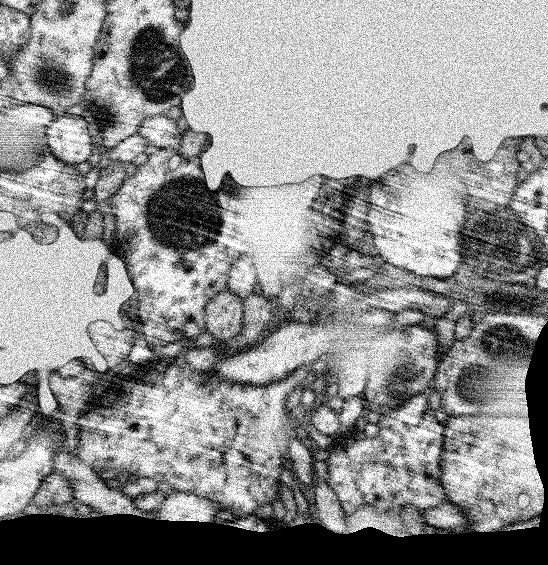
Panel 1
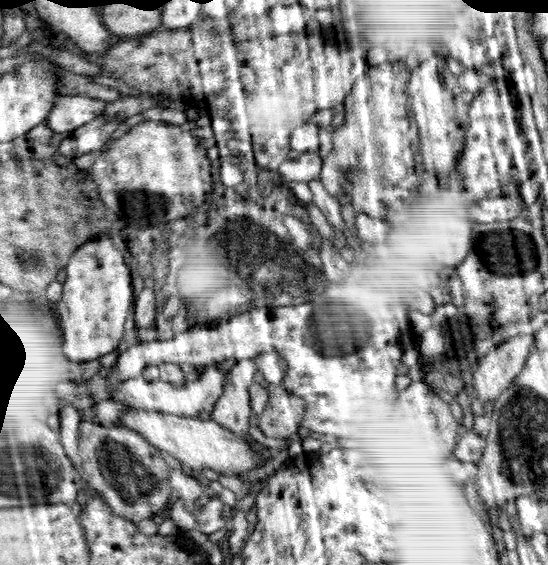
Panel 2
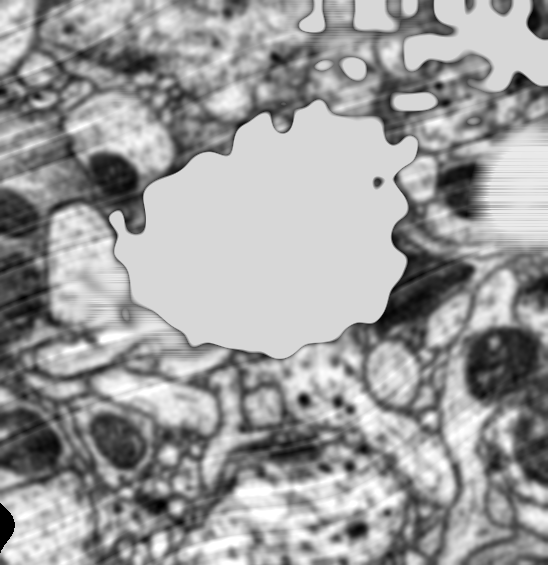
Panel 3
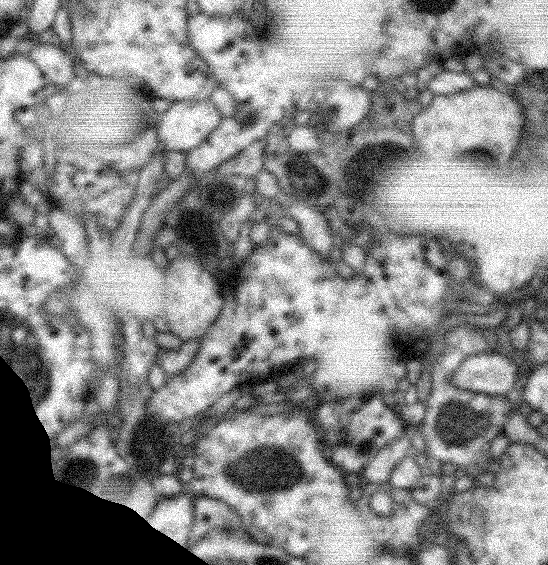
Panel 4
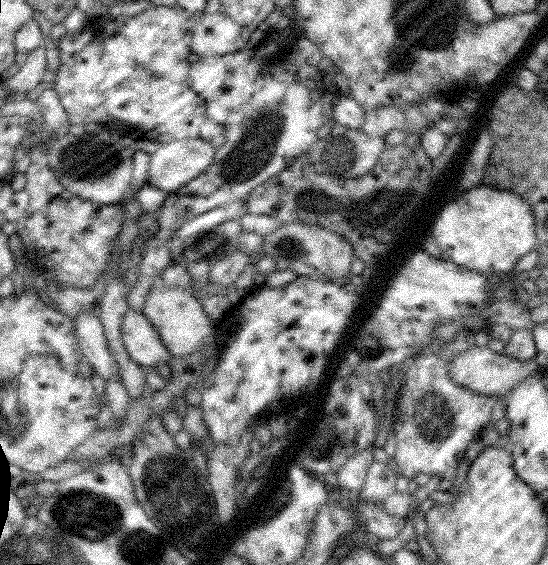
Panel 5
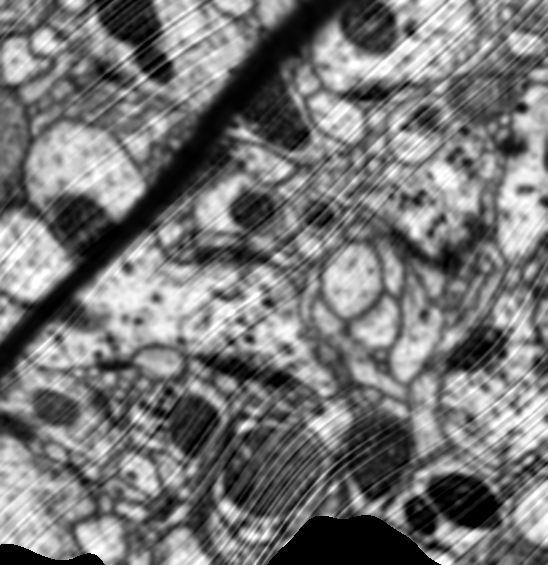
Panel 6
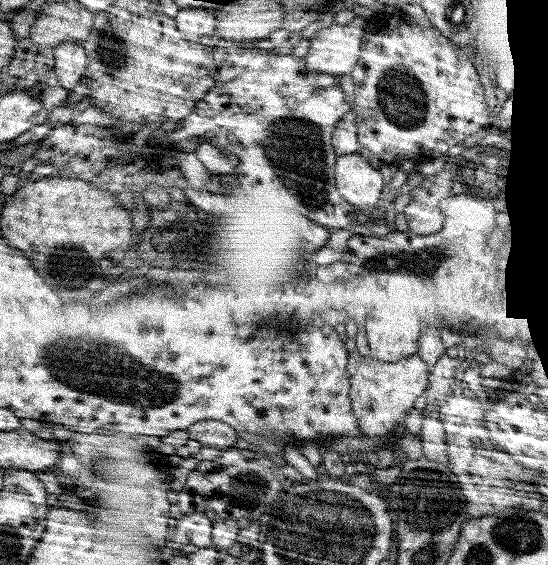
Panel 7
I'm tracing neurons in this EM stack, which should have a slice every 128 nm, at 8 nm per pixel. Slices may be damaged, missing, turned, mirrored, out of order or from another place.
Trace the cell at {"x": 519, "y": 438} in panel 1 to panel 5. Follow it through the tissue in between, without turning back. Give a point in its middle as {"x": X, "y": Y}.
{"x": 496, "y": 528}

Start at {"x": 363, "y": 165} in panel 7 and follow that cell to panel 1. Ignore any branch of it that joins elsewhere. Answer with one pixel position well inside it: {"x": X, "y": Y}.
{"x": 69, "y": 136}

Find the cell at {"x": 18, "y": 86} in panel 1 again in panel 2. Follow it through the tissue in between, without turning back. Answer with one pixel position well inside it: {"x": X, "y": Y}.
{"x": 436, "y": 99}

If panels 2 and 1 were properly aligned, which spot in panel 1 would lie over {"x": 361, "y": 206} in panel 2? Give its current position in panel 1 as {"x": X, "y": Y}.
{"x": 148, "y": 102}

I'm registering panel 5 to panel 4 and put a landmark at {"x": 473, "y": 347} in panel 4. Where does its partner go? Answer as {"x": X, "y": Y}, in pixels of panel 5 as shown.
{"x": 455, "y": 335}

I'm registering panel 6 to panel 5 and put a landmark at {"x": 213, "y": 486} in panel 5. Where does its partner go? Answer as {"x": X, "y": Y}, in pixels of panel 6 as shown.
{"x": 344, "y": 432}

